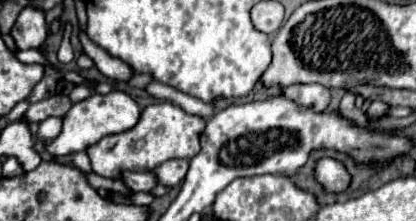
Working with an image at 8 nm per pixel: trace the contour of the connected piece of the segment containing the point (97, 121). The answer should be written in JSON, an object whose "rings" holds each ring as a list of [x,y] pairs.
{"rings":[[[112,91],[108,95],[92,93],[90,99],[72,105],[72,109],[64,115],[62,133],[58,135],[58,139],[54,139],[50,145],[46,145],[46,149],[50,155],[68,155],[68,153],[76,153],[76,151],[86,151],[90,145],[94,145],[96,141],[100,141],[106,135],[132,129],[138,123],[140,113],[142,113],[142,109],[128,93],[122,93],[122,91]]]}

